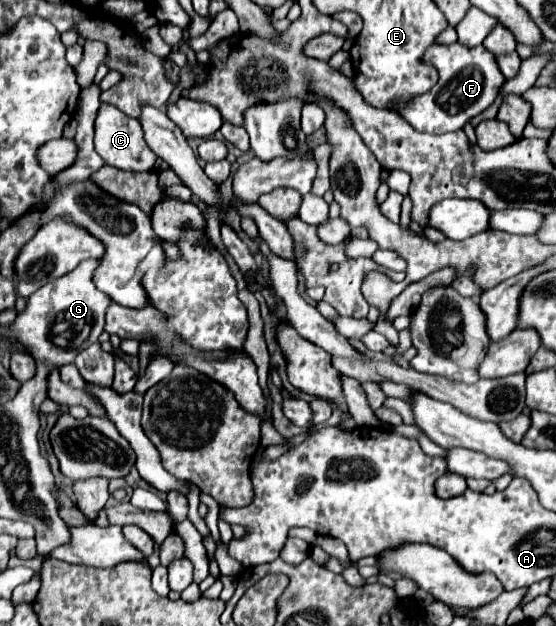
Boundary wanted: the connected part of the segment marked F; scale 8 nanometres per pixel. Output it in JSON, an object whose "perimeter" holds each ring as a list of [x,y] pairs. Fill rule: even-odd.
{"perimeter":[[[459,42],[449,46],[431,46],[423,59],[437,68],[439,82],[429,92],[397,110],[419,132],[445,134],[461,130],[473,116],[481,114],[495,102],[499,88],[505,82],[493,54],[483,46],[467,48]]]}

